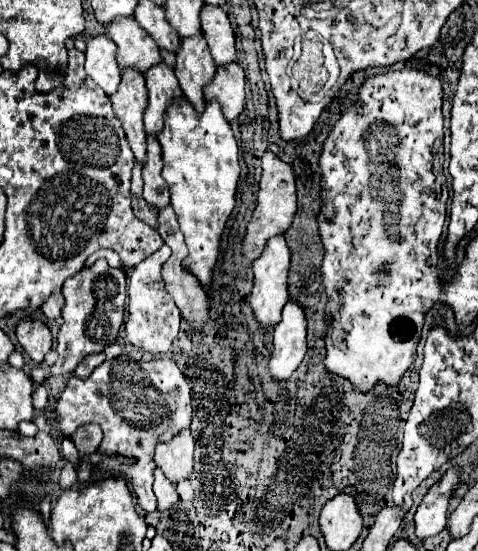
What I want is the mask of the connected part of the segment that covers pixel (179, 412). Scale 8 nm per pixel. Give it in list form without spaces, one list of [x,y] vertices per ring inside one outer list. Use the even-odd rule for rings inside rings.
[[[118,356],[114,360],[106,360],[102,366],[98,366],[92,372],[90,378],[80,380],[80,378],[72,376],[68,380],[62,396],[56,402],[56,412],[60,416],[60,426],[66,436],[72,436],[84,424],[90,424],[90,422],[100,424],[104,438],[98,446],[98,452],[102,454],[98,468],[124,476],[132,484],[138,506],[144,512],[154,512],[156,510],[156,496],[152,492],[152,480],[154,480],[154,470],[156,470],[154,448],[156,448],[156,444],[170,442],[176,434],[190,428],[192,412],[194,412],[188,380],[184,378],[184,374],[176,366],[176,362],[170,358],[142,360],[142,358],[134,358],[134,356]],[[120,458],[132,458],[134,464],[126,464]]]

